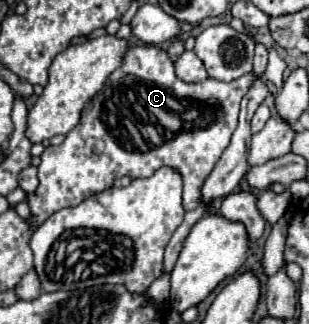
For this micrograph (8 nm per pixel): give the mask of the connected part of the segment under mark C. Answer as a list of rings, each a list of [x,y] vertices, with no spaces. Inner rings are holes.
[[[256,44],[254,54],[254,70],[238,80],[220,82],[214,78],[206,78],[198,84],[182,82],[174,74],[174,64],[168,58],[166,50],[160,46],[132,46],[124,56],[124,64],[114,70],[104,88],[86,104],[82,112],[82,120],[78,126],[66,136],[60,146],[48,146],[42,154],[42,162],[38,166],[40,184],[34,196],[28,196],[32,210],[32,226],[38,228],[46,218],[54,212],[78,206],[82,200],[106,190],[120,176],[130,178],[148,178],[158,168],[170,166],[180,172],[184,182],[184,210],[194,210],[200,204],[200,186],[220,160],[226,150],[232,132],[238,126],[238,110],[240,100],[252,86],[252,80],[266,70],[268,64],[268,48],[264,44]]]

